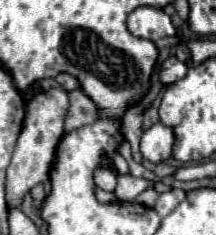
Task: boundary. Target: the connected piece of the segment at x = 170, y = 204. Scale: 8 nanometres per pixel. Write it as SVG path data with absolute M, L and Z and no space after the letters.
M180 189L166 191L166 193L162 193L162 195L158 197L154 209L156 209L156 213L158 213L160 217L166 217L166 215L168 215L168 213L170 213L170 211L172 211L184 197L186 197L186 193L180 191Z

